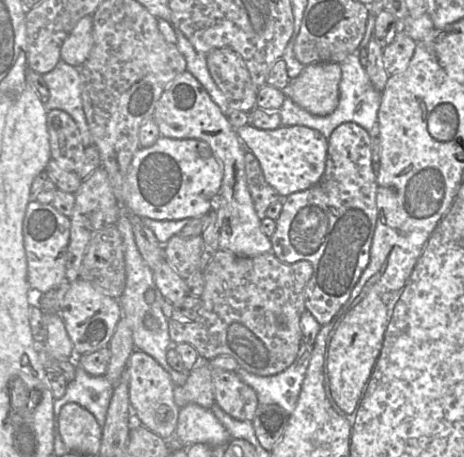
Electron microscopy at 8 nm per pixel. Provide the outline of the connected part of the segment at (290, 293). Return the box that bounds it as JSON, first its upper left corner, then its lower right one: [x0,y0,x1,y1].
[169,248,312,376]

